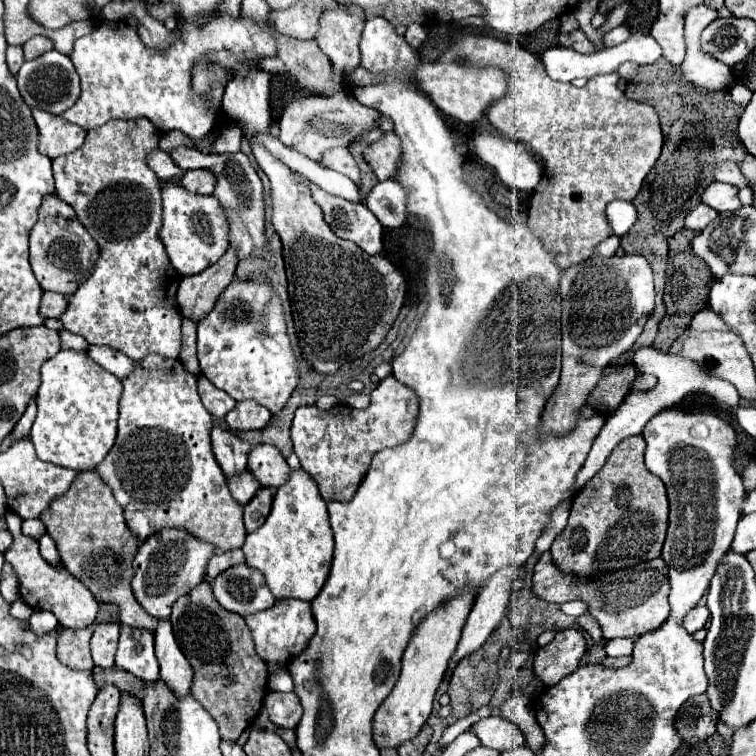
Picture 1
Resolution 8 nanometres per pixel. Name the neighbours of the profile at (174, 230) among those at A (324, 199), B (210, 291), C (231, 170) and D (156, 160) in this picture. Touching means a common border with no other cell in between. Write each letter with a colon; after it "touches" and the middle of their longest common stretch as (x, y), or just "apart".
A: apart
B: touches (207, 267)
C: touches (224, 217)
D: touches (169, 180)

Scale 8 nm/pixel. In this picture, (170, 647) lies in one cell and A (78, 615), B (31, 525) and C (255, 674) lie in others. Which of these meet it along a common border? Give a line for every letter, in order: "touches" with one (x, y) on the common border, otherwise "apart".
A: apart
B: apart
C: touches (183, 654)

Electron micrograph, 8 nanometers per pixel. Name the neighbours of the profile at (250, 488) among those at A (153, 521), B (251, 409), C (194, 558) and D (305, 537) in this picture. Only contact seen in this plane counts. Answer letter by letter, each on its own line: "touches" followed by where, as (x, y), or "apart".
A: touches (231, 493)
B: apart
C: apart
D: apart

